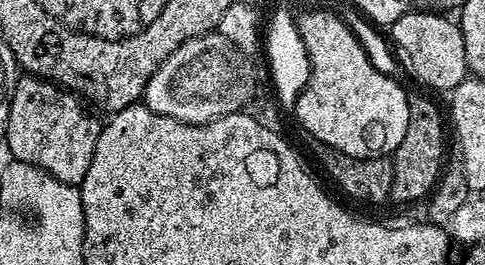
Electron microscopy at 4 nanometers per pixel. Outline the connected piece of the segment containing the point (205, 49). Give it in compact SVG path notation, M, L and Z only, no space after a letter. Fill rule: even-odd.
M219 31L187 40L154 70L144 88L142 102L154 114L166 114L187 124L205 124L231 112L239 112L252 96L252 88L240 73L237 49Z

